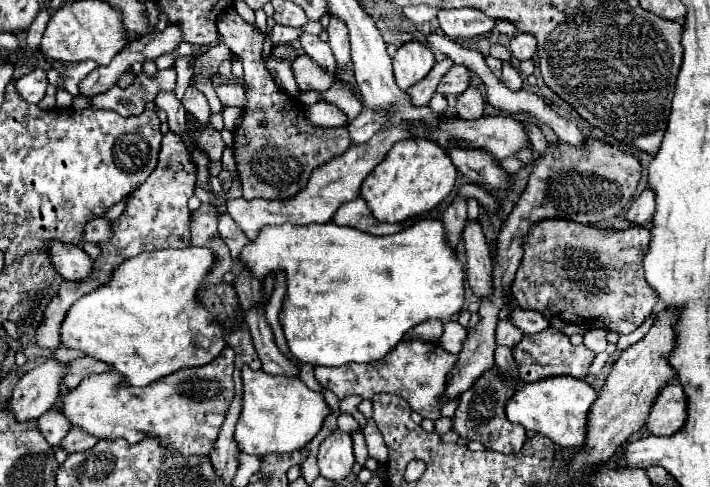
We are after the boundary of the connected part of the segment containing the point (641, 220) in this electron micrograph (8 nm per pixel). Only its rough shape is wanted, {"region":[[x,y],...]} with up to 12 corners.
{"region":[[652,188],[632,202],[624,218],[632,224],[646,224],[656,212]]}

